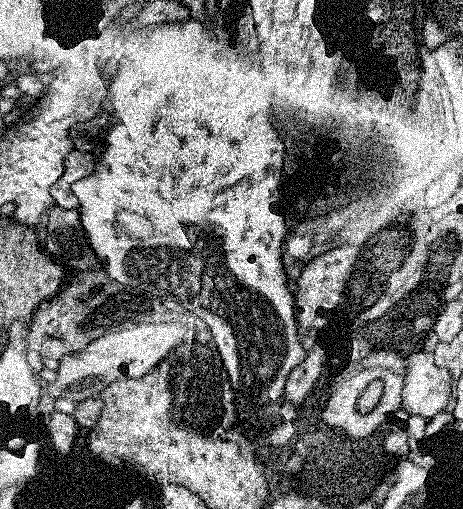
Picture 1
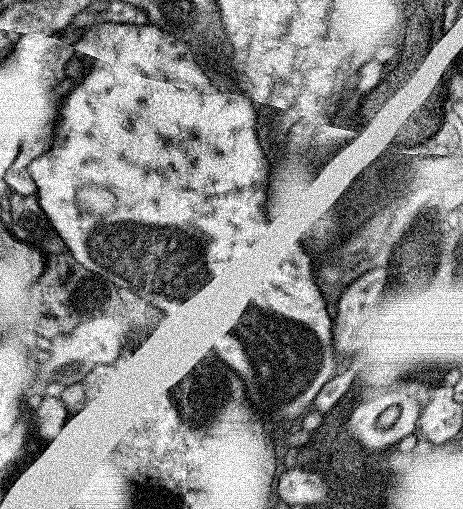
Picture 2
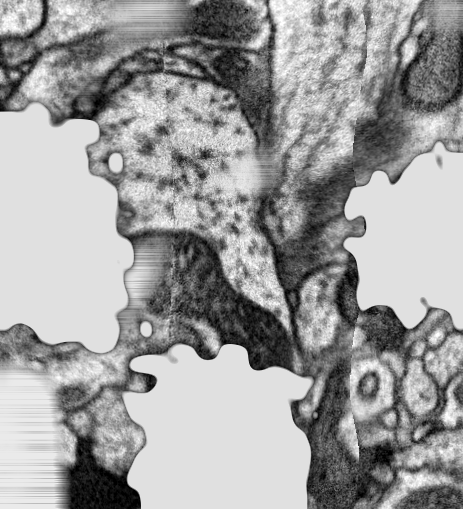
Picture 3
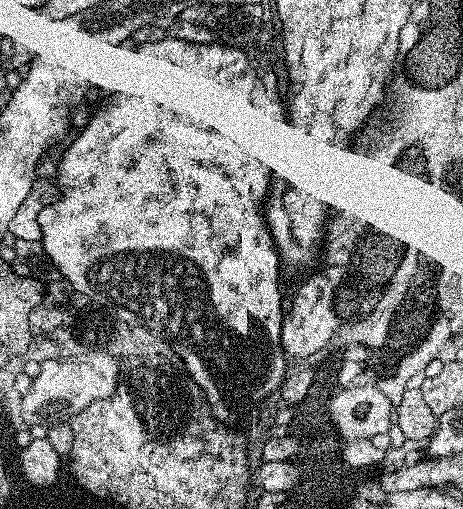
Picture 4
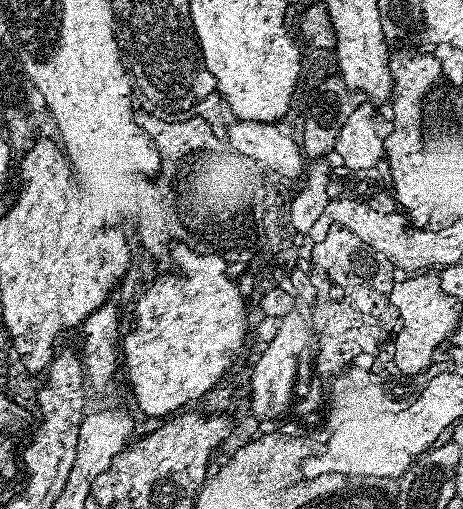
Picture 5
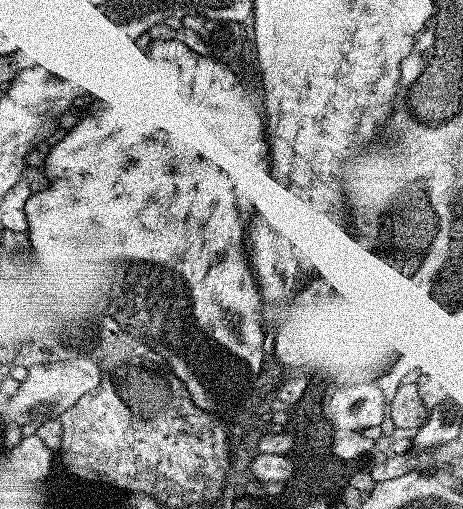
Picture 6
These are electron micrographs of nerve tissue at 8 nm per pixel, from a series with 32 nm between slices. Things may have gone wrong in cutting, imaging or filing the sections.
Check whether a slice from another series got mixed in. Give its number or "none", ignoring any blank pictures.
5

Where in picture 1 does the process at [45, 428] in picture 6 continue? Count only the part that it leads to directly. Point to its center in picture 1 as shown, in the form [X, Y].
[88, 413]

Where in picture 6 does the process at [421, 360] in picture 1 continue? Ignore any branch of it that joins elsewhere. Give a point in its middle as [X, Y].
[408, 413]

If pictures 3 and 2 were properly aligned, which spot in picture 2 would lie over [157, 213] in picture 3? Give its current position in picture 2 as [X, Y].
[141, 203]

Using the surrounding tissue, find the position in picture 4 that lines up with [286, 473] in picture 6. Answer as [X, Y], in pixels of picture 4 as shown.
[291, 479]

